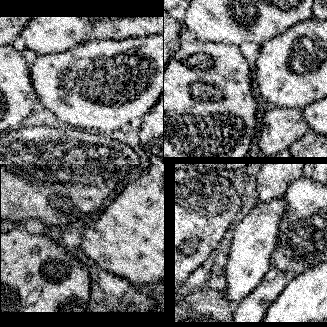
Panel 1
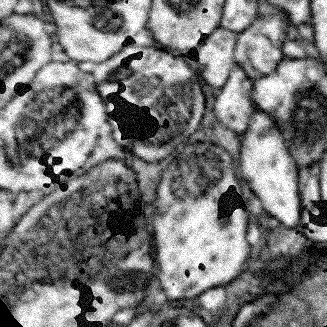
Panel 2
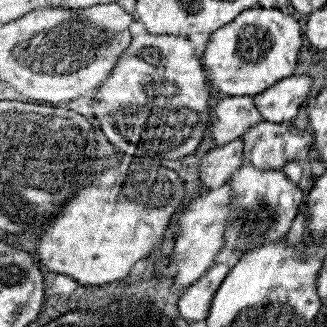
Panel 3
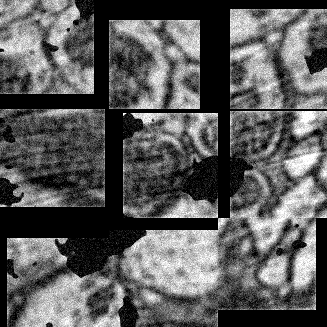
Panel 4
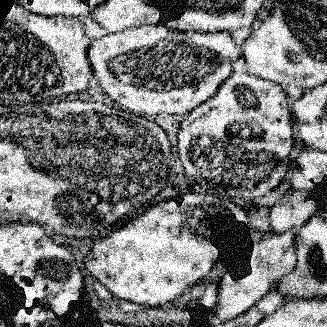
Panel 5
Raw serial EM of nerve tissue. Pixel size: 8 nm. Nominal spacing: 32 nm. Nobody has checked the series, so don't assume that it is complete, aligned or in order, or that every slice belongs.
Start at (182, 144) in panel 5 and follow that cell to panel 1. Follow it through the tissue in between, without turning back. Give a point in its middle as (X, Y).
(202, 112)

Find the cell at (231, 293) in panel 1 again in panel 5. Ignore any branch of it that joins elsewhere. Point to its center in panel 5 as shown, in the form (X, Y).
(256, 272)

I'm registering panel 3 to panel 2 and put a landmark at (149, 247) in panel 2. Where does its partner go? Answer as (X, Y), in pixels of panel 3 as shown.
(59, 200)

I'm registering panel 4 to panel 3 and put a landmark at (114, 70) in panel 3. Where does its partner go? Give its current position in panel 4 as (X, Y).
(164, 103)

